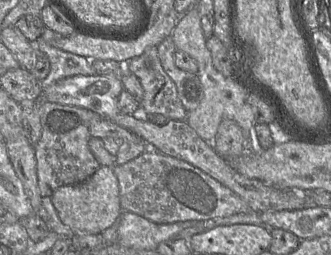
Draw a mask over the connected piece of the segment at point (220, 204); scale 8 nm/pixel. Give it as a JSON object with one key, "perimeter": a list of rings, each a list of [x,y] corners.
{"perimeter":[[[148,149],[137,158],[113,167],[120,190],[122,211],[133,212],[157,224],[200,221],[250,211],[247,203],[197,167]]]}

